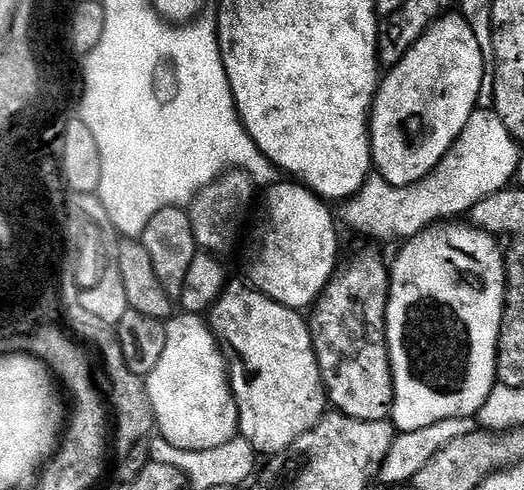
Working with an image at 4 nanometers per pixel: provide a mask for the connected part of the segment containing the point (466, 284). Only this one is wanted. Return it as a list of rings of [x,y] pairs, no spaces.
[[[442,222],[437,226],[422,229],[415,236],[409,237],[401,245],[406,251],[404,258],[406,262],[410,260],[408,256],[412,252],[416,252],[418,256],[426,258],[426,252],[422,250],[430,250],[430,252],[440,252],[440,256],[452,256],[452,264],[420,264],[414,270],[412,280],[406,280],[406,284],[402,286],[402,290],[398,292],[388,292],[384,300],[386,310],[386,326],[384,329],[387,337],[391,336],[394,341],[390,344],[390,360],[388,356],[388,367],[391,377],[394,381],[394,403],[392,405],[392,424],[399,433],[415,432],[418,428],[424,426],[432,426],[436,422],[444,422],[445,420],[461,420],[470,418],[481,413],[482,407],[486,405],[486,399],[490,397],[490,391],[496,386],[496,377],[498,374],[498,339],[502,337],[502,314],[506,310],[506,262],[504,259],[503,249],[498,249],[499,241],[491,236],[489,232],[481,232],[479,228],[467,226],[462,222]]]

